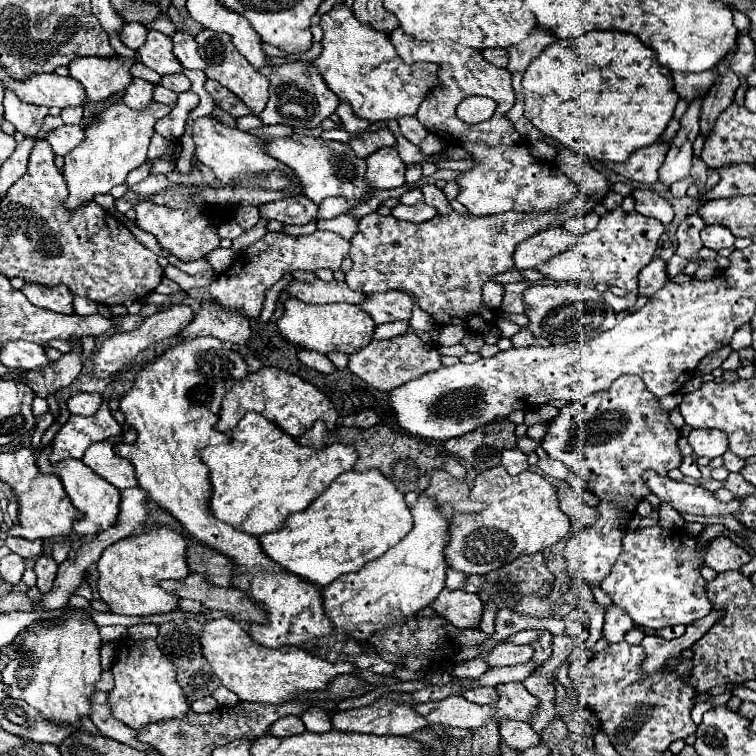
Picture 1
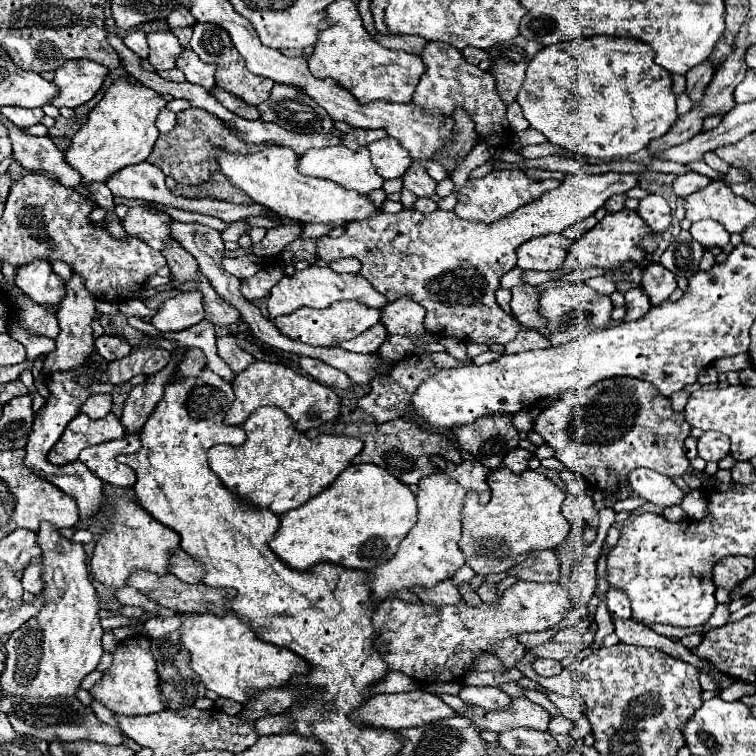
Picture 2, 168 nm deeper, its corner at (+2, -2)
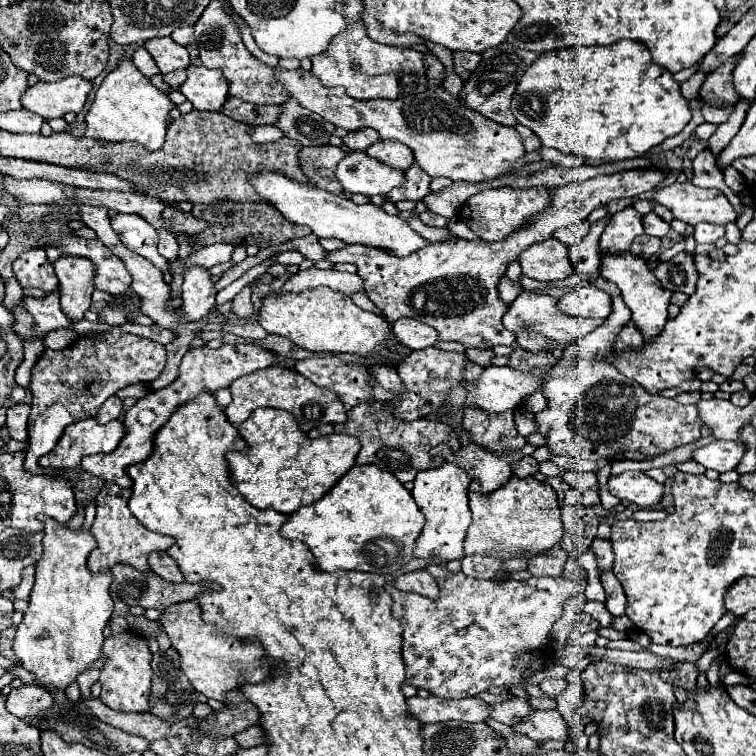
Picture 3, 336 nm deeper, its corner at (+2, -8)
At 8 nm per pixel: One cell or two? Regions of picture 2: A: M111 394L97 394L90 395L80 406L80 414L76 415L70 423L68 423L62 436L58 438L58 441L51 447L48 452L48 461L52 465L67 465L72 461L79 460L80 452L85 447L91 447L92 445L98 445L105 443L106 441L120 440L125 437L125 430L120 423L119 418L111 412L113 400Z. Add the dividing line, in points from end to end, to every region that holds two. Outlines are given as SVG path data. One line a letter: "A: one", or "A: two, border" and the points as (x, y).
A: two, border (110, 412), (97, 419), (87, 416), (82, 412), (80, 413)

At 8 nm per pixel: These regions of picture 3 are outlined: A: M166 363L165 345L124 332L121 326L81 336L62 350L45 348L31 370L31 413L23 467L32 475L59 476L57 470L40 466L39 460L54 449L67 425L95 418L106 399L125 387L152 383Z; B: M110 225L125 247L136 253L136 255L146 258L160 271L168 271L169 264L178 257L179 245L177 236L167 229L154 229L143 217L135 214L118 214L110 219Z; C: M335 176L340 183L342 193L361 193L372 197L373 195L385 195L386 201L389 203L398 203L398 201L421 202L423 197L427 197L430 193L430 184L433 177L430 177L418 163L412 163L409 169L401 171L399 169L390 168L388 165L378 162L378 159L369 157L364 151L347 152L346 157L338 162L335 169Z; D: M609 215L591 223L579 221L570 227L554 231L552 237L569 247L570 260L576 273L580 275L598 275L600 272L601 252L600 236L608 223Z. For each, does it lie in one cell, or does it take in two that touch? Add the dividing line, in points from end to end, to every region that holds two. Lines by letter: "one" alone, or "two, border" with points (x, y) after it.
A: one
B: two, border (157, 230), (156, 249), (169, 263)
C: two, border (405, 172), (402, 183), (384, 194)
D: two, border (590, 224), (588, 232), (569, 248)

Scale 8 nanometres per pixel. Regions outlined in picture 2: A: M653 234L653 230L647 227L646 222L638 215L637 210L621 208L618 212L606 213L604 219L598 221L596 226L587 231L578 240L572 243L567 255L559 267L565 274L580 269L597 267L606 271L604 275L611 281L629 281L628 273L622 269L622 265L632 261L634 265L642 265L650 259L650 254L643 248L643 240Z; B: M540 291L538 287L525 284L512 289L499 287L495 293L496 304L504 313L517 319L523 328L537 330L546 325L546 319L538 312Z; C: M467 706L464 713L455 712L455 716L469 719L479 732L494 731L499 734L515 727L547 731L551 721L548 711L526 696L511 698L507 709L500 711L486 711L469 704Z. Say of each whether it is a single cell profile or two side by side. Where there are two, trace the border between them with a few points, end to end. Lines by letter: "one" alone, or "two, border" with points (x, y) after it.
A: one
B: two, border (509, 289), (511, 297), (508, 304), (513, 316)
C: one

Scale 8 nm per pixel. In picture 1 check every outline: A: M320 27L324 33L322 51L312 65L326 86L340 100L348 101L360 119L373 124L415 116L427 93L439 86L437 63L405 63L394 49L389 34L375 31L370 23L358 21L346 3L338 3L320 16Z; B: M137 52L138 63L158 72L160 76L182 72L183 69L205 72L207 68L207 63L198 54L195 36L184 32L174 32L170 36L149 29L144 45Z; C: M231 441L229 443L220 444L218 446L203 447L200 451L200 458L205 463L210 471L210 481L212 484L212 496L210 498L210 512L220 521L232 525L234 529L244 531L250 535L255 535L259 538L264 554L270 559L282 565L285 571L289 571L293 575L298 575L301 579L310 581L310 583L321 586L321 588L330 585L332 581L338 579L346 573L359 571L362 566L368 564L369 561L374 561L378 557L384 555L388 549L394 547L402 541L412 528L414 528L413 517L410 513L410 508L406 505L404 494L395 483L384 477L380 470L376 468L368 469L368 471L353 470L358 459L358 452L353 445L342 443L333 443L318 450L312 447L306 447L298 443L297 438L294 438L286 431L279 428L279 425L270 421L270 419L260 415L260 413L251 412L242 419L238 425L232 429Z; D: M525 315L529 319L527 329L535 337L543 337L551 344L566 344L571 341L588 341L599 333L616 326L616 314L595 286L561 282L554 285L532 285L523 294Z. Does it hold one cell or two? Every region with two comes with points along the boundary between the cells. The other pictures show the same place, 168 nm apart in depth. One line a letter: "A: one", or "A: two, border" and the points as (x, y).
A: one
B: two, border (172, 36), (172, 52), (183, 68)
C: two, border (352, 470), (342, 472), (309, 505), (292, 513), (274, 530), (258, 537)
D: one

